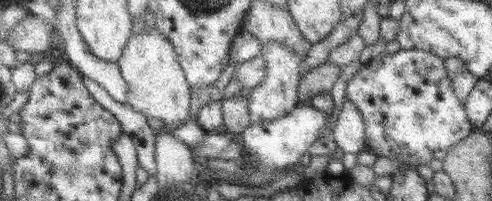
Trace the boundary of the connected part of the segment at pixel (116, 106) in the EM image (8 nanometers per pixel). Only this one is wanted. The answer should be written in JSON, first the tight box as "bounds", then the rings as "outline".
{"bounds":[84,76,158,178],"outline":[[[84,76],[84,80],[86,87],[90,89],[90,94],[94,96],[94,99],[102,104],[106,110],[113,112],[118,121],[121,122],[123,131],[134,139],[142,168],[152,176],[158,178],[158,162],[156,162],[157,136],[154,135],[152,126],[148,124],[149,119],[128,103],[118,102],[96,80],[92,80],[86,76]]]}

